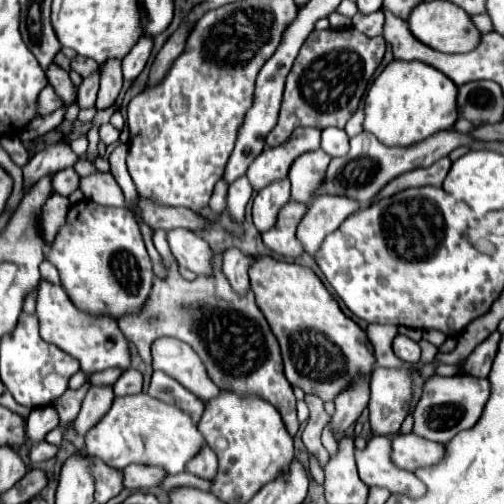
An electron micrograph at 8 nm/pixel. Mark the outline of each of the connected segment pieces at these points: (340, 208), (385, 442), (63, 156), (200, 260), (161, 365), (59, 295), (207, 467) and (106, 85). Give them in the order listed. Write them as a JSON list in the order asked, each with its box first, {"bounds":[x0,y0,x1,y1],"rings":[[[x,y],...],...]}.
[{"bounds":[297,198,359,256],"rings":[[[317,198],[317,200],[309,206],[307,214],[303,216],[303,220],[301,220],[299,228],[297,228],[297,240],[303,244],[303,250],[305,250],[309,256],[315,256],[317,250],[321,248],[325,236],[331,234],[331,232],[335,232],[335,230],[339,228],[339,224],[341,224],[347,216],[351,216],[357,208],[359,208],[359,202],[351,202],[349,198]]]},{"bounds":[355,436,425,496],"rings":[[[373,436],[363,450],[355,450],[359,478],[367,486],[383,486],[397,494],[423,496],[425,486],[413,472],[401,470],[391,462],[391,442],[387,436]]]},{"bounds":[23,140,79,186],"rings":[[[57,140],[51,146],[43,146],[43,150],[39,150],[23,168],[25,186],[27,182],[37,182],[47,174],[55,174],[57,170],[73,166],[77,160],[79,156],[71,150],[71,146],[65,140]]]},{"bounds":[167,228,213,274],"rings":[[[173,228],[167,230],[167,242],[179,266],[193,270],[195,274],[209,274],[211,272],[211,254],[213,250],[209,244],[197,236],[193,230],[187,228]]]},{"bounds":[153,338,219,402],"rings":[[[159,338],[153,342],[153,370],[167,372],[171,378],[187,386],[193,394],[199,394],[203,402],[211,398],[211,394],[219,394],[219,388],[207,378],[203,370],[203,362],[199,356],[177,338]]]},{"bounds":[37,282,131,374],"rings":[[[39,282],[37,288],[37,316],[41,338],[49,344],[55,344],[69,356],[77,358],[81,370],[87,374],[101,372],[107,368],[127,370],[131,366],[129,342],[117,326],[117,320],[111,316],[95,316],[79,310],[65,294],[61,286],[51,286],[49,282]]]},{"bounds":[187,446,217,478],"rings":[[[207,446],[207,450],[201,450],[193,460],[191,460],[191,466],[187,466],[187,472],[199,476],[199,478],[215,478],[217,474],[217,456],[215,452]]]},{"bounds":[97,58,123,110],"rings":[[[109,58],[105,64],[101,64],[101,86],[99,86],[99,94],[97,94],[97,110],[109,108],[123,84],[123,76],[121,76],[121,60],[119,58]]]}]

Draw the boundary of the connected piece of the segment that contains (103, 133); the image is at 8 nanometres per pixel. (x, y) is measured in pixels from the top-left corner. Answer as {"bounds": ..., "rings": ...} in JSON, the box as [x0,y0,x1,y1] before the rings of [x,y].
{"bounds":[99,124,119,144],"rings":[[[103,124],[101,128],[99,128],[99,138],[101,138],[101,142],[103,144],[113,144],[113,142],[117,142],[119,140],[119,130],[115,130],[111,124]]]}

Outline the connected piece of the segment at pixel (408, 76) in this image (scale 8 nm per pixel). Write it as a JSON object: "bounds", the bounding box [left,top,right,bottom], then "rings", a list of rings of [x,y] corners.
{"bounds":[363,60,457,146],"rings":[[[393,60],[383,68],[383,72],[373,80],[367,96],[365,96],[365,120],[363,130],[375,134],[387,146],[411,146],[417,144],[437,132],[453,128],[457,120],[455,110],[455,82],[449,80],[445,74],[435,70],[433,66],[425,66],[423,62],[399,62]]]}

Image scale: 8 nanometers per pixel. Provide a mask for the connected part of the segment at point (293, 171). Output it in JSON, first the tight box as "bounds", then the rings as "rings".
{"bounds":[289,148,331,204],"rings":[[[321,148],[295,158],[289,168],[291,198],[309,204],[311,190],[315,190],[319,182],[323,182],[323,170],[327,170],[329,162],[331,162],[331,156],[325,154]]]}

